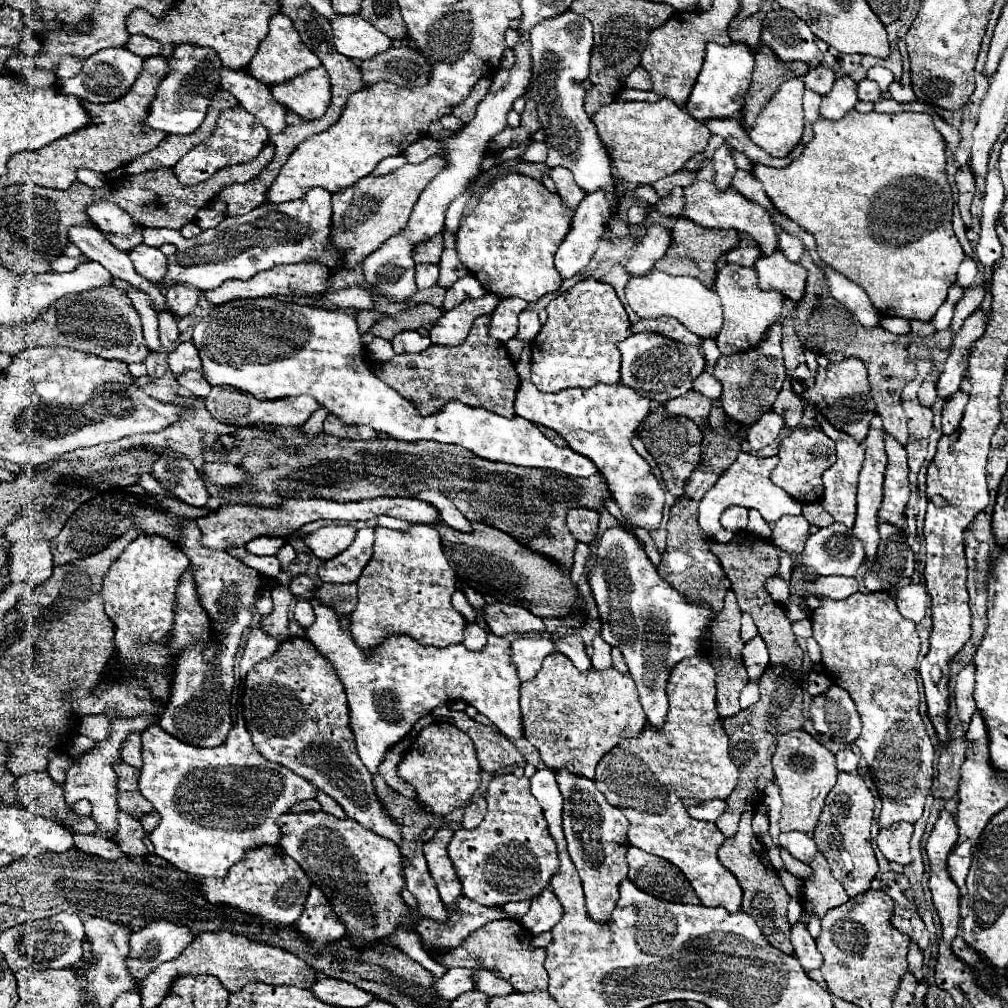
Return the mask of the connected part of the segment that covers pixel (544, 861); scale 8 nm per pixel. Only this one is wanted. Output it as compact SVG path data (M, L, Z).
M513 773L495 775L487 791L483 793L483 797L487 799L489 807L487 807L487 813L481 825L471 831L459 829L449 843L449 857L461 879L465 897L469 897L475 903L487 905L487 907L497 907L509 901L525 901L525 899L537 897L549 885L551 875L557 873L559 857L557 857L555 841L547 831L541 805L531 795L529 777L515 777Z

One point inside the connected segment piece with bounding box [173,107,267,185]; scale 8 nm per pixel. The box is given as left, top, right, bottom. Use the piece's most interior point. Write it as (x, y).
(238, 137)

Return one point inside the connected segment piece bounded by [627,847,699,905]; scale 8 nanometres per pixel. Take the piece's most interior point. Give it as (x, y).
(656, 876)

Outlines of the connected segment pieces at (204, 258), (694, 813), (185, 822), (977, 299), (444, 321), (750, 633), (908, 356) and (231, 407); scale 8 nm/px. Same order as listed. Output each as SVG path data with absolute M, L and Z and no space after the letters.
M319 187L307 191L303 199L287 203L265 203L237 217L225 217L217 227L185 239L177 253L167 257L167 271L161 289L169 285L193 285L199 291L215 289L227 279L251 279L253 273L283 263L317 261L327 267L339 265L339 253L329 245L331 193Z
M711 799L697 807L689 807L687 811L691 817L701 819L701 821L717 821L717 817L721 817L721 813L725 813L725 799Z
M159 725L145 729L141 739L145 765L141 767L139 789L161 815L161 823L153 829L153 833L149 833L149 839L159 857L167 859L173 867L189 873L191 877L225 877L229 867L241 861L249 849L257 849L259 845L277 846L281 834L277 817L289 813L295 803L313 799L317 793L313 783L295 775L291 769L261 757L253 747L245 725L235 725L229 731L227 741L211 749L187 745L163 731Z
M983 285L965 289L961 301L955 305L955 315L953 315L953 321L951 321L951 331L953 331L953 333L959 333L963 321L965 321L973 311L979 309L979 305L981 305L981 301L983 301L983 295L985 295Z
M487 293L481 299L465 299L461 305L457 305L451 311L445 311L443 317L433 325L429 331L429 339L435 345L447 345L455 347L461 345L467 337L473 321L479 315L489 315L497 307L499 299L493 297L493 293Z
M743 613L743 617L741 617L741 641L747 643L747 641L751 641L755 635L757 635L757 627L755 627L751 615L749 615L749 613Z
M805 251L801 261L799 261L805 269L807 269L807 287L805 287L805 297L801 301L795 303L795 319L799 321L797 325L797 335L799 335L799 341L803 343L805 349L813 351L815 355L823 355L829 363L837 363L837 361L843 361L845 357L861 357L861 361L865 361L865 367L869 371L869 387L871 387L871 397L877 405L877 415L883 419L883 429L887 433L891 433L893 437L897 437L897 441L901 445L907 443L907 417L901 409L901 391L903 387L915 377L915 361L917 361L917 343L913 339L911 333L907 335L893 335L889 331L885 331L883 327L863 327L861 323L857 323L857 319L837 301L831 297L829 285L825 287L825 277L821 268L809 257L809 253Z
M213 387L209 397L205 399L205 405L209 411L217 411L217 421L223 423L233 423L241 427L249 427L253 423L267 423L267 425L293 425L299 427L303 425L309 415L319 409L321 405L309 397L309 395L297 395L297 397L283 397L277 401L257 401L257 397L249 397L249 393L241 393L239 389L233 387Z

